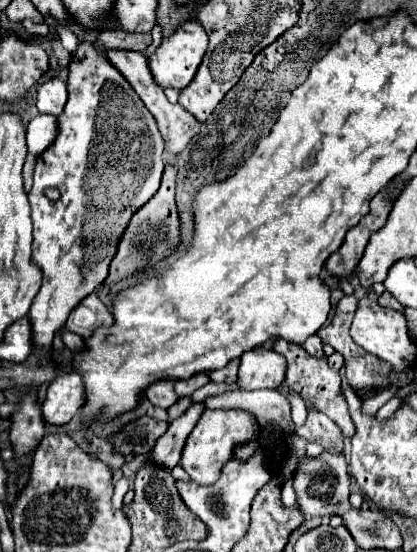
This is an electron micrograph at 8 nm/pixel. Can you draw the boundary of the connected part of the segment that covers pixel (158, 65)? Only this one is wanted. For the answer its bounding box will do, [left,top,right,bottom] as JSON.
[148,19,208,89]

